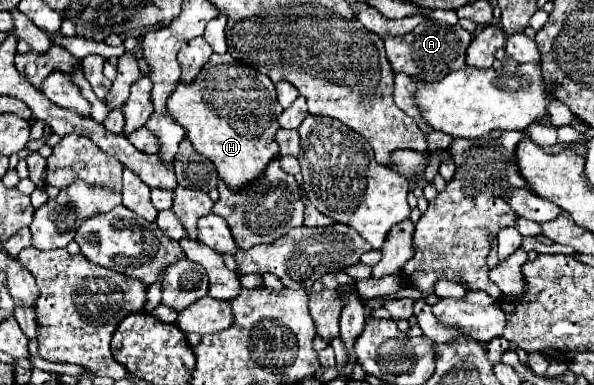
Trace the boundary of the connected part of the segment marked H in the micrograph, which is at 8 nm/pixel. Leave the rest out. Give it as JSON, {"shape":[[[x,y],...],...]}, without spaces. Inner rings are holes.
{"shape":[[[213,53],[197,79],[193,79],[191,83],[179,81],[167,99],[167,111],[179,125],[185,127],[185,135],[191,139],[193,149],[207,157],[217,167],[219,177],[235,191],[241,189],[245,183],[257,179],[265,171],[269,159],[279,153],[275,135],[279,131],[277,117],[283,107],[277,103],[273,81],[267,75],[259,75],[253,67],[233,59],[229,53]]]}

